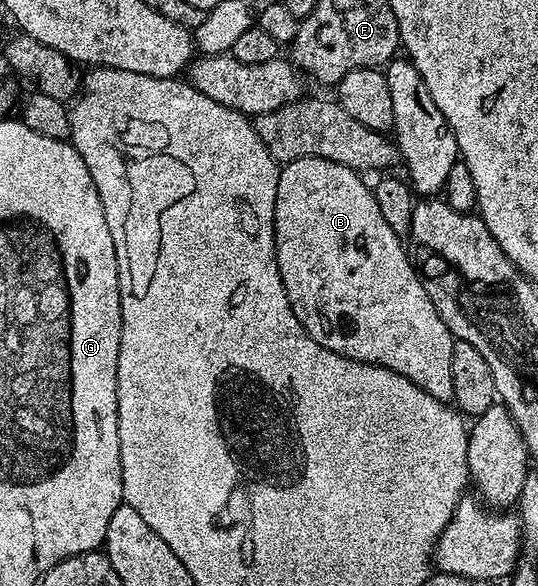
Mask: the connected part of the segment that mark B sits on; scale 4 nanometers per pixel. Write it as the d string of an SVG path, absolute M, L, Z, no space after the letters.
M323 158L292 160L279 169L278 183L276 184L276 212L274 213L274 243L276 244L276 260L278 261L280 280L284 280L284 288L288 292L292 312L296 316L296 320L300 320L300 324L306 329L308 336L312 336L312 340L316 340L316 344L357 362L388 368L400 376L412 380L412 384L424 388L424 392L428 392L428 396L434 396L436 400L449 403L454 397L452 352L456 339L444 324L444 320L440 320L440 312L436 312L436 304L432 304L432 296L428 296L428 292L424 292L424 284L419 278L417 270L414 269L411 255L408 253L403 239L396 232L392 232L392 227L384 221L384 215L376 205L373 189L369 185L365 186L362 183L362 178L363 175L359 171Z

